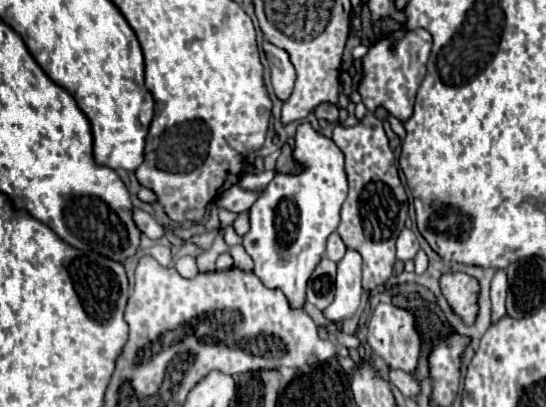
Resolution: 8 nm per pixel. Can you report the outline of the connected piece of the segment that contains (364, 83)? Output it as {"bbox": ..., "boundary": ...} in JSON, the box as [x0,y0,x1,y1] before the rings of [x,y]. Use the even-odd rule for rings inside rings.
{"bbox":[359,28,431,122],"boundary":[[[422,28],[413,30],[403,40],[399,40],[395,44],[395,48],[391,48],[391,50],[389,50],[389,40],[391,38],[379,40],[375,46],[369,48],[369,54],[363,58],[365,76],[359,84],[359,94],[361,94],[367,110],[373,112],[377,106],[383,106],[389,114],[393,114],[401,122],[405,122],[413,114],[415,94],[425,76],[425,64],[427,64],[429,52],[431,52],[431,34]]]}

